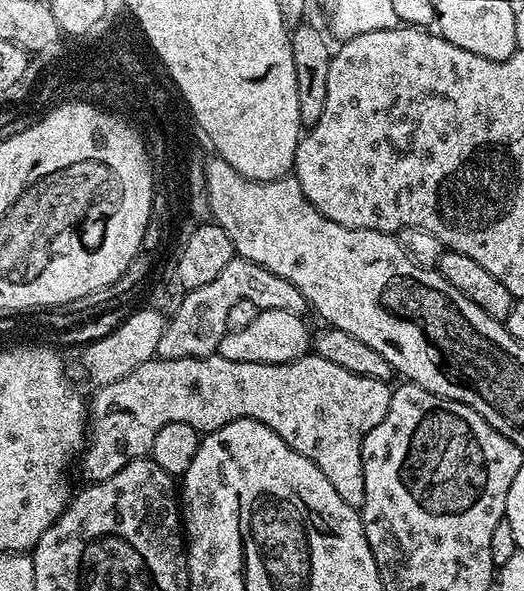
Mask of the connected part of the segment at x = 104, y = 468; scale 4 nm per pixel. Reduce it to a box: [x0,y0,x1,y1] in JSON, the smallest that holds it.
[81,353,391,508]

